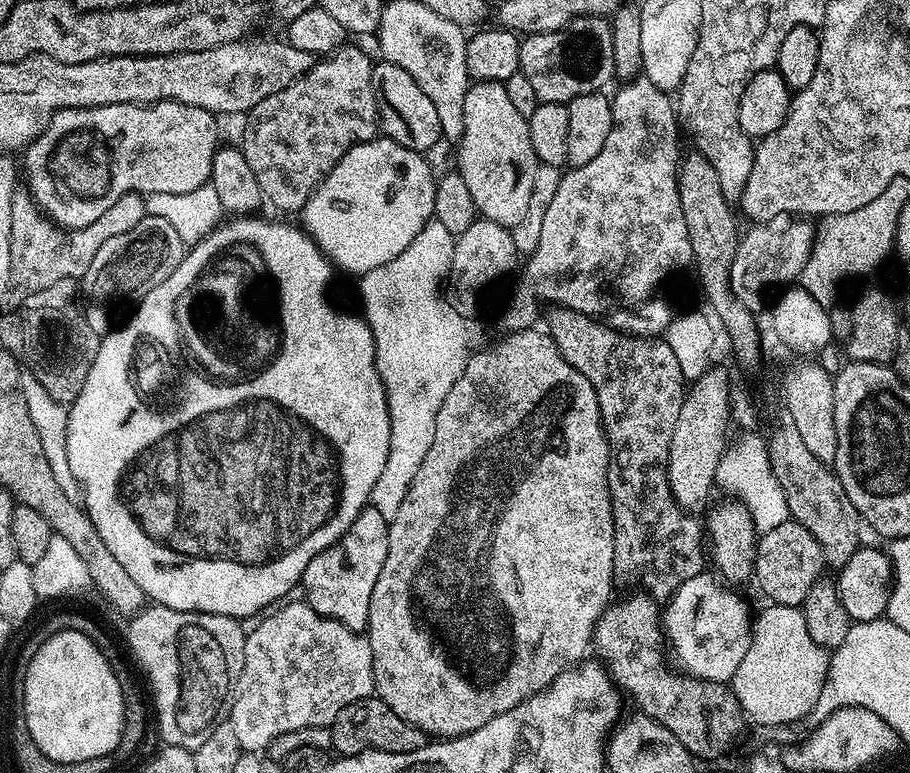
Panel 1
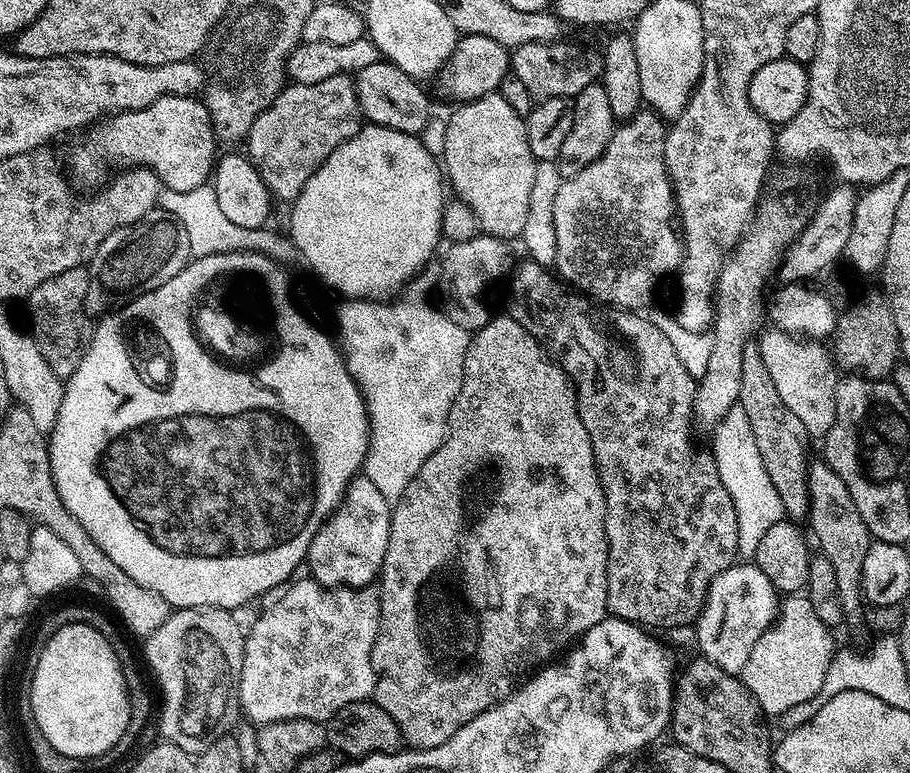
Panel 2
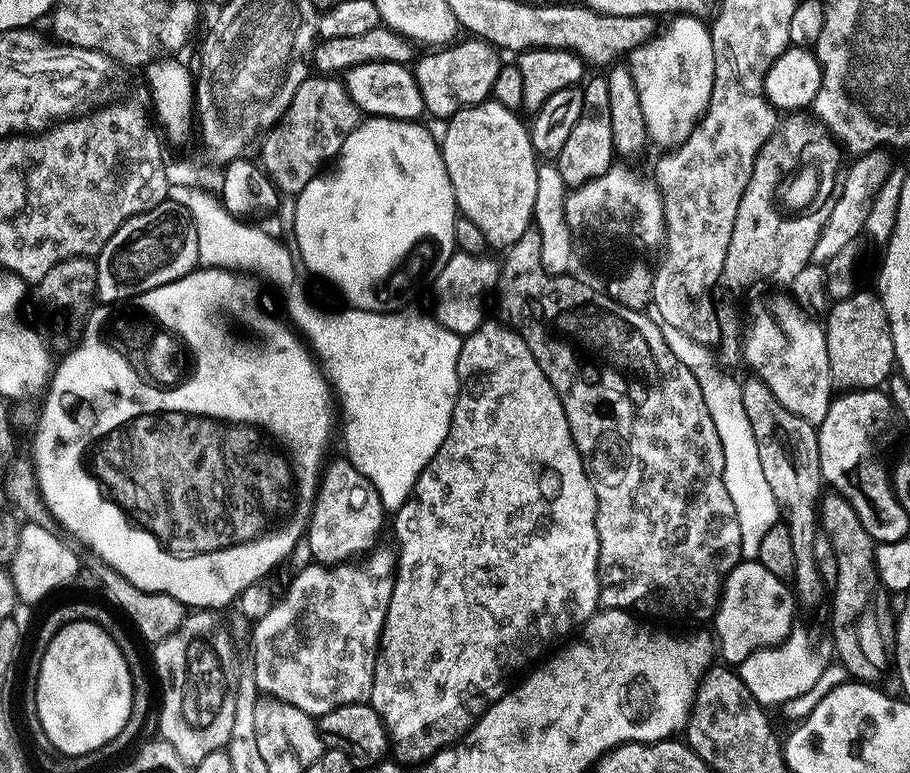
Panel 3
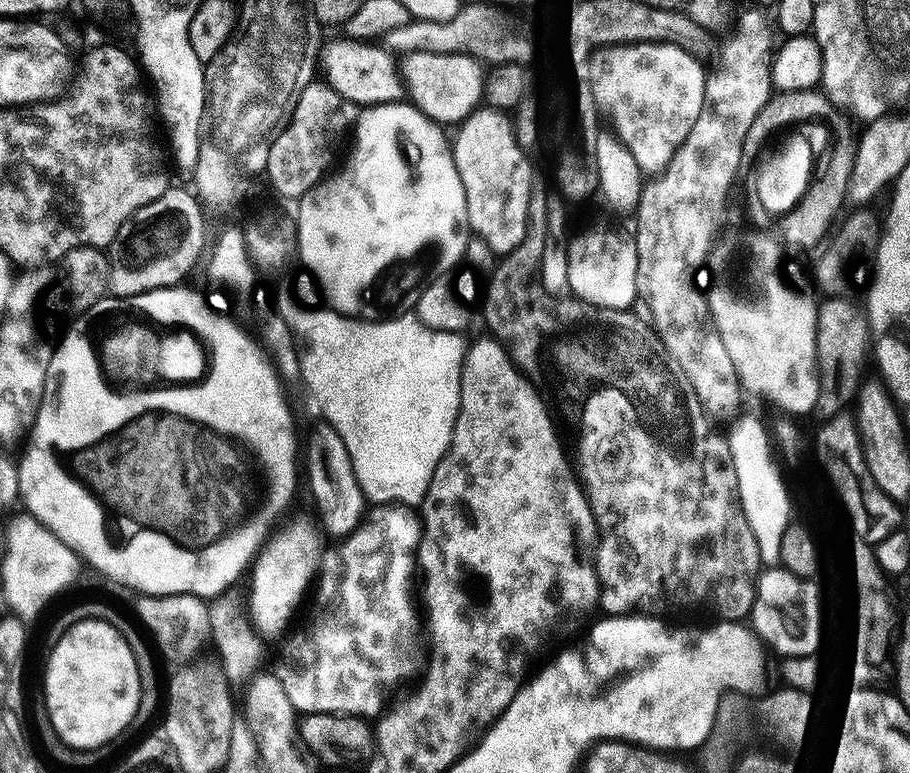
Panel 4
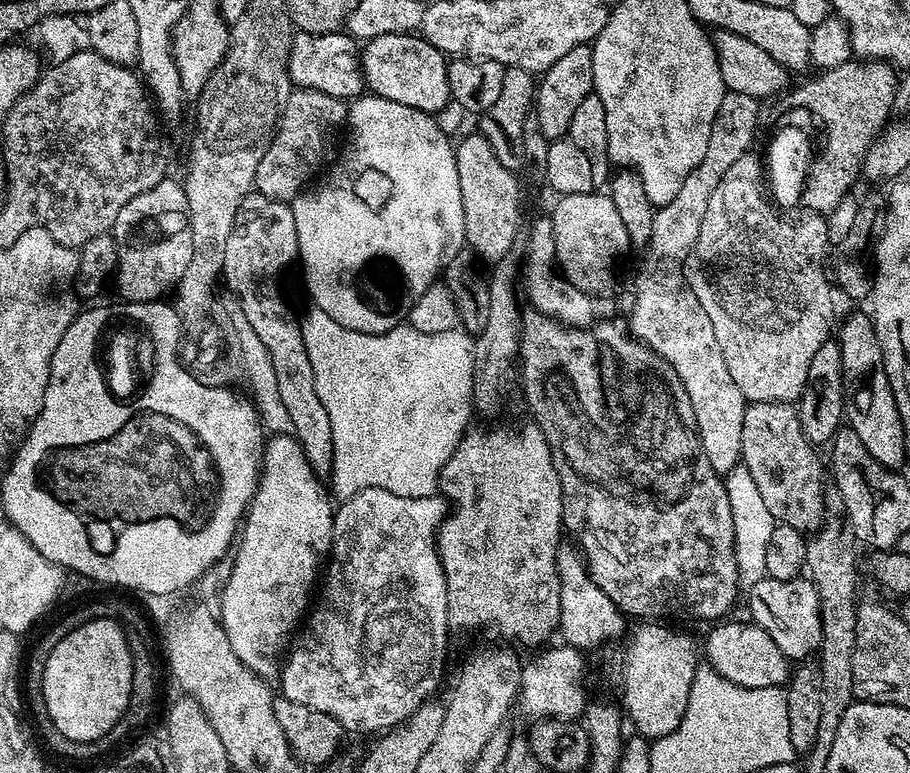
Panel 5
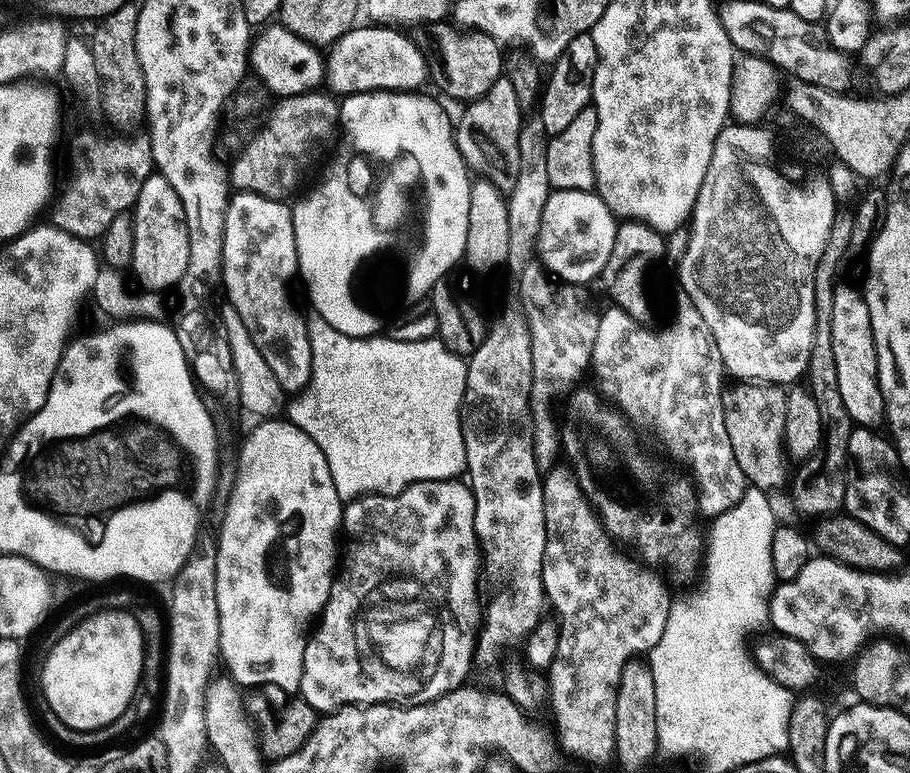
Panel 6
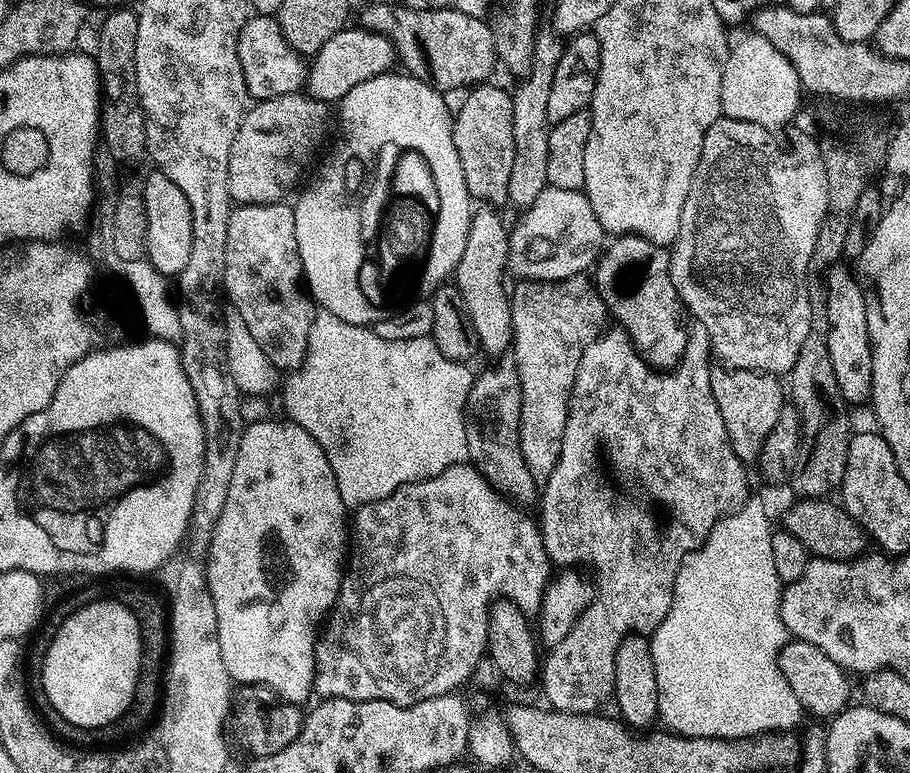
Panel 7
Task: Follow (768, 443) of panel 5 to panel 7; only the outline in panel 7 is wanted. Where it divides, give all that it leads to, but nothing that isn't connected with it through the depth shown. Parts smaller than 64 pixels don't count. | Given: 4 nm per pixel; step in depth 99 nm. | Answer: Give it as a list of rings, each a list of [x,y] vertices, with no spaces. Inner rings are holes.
[[[713,367],[711,386],[714,390],[714,402],[718,402],[718,414],[722,414],[722,422],[726,426],[730,446],[740,460],[759,461],[760,451],[768,435],[774,430],[774,422],[778,422],[786,406],[785,389],[783,392],[776,380],[779,379],[775,375],[752,372],[748,368]]]

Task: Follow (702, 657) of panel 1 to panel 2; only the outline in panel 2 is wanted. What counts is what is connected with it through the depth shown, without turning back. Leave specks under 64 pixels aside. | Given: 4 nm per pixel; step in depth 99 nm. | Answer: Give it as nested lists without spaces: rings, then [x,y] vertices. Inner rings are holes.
[[[740,562],[733,567],[722,570],[722,574],[718,574],[718,578],[714,578],[714,582],[706,594],[706,602],[694,625],[696,644],[700,647],[699,655],[703,659],[714,662],[714,666],[718,666],[722,670],[740,674],[746,664],[748,652],[758,642],[759,636],[772,627],[777,620],[777,609],[778,593],[776,587],[772,585],[770,578],[766,578],[766,574],[762,574],[762,570],[756,568],[755,563],[743,564]]]

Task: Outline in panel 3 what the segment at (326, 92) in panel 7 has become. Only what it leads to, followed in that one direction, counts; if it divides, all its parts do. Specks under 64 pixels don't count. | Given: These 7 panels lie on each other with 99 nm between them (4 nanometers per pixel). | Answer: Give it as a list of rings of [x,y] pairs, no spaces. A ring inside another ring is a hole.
[[[464,39],[468,40],[429,51],[432,52],[429,56],[421,55],[415,61],[414,75],[429,117],[432,115],[447,118],[453,116],[459,108],[480,104],[491,97],[492,87],[500,73],[501,53],[485,40]]]

